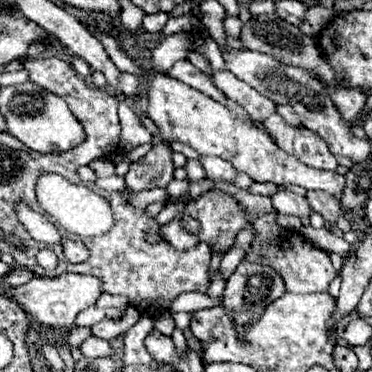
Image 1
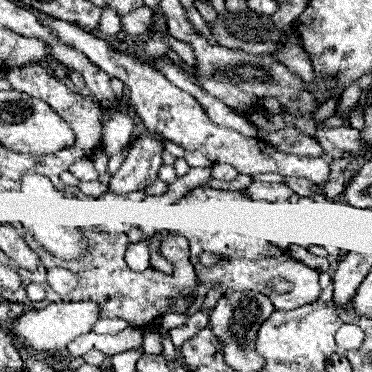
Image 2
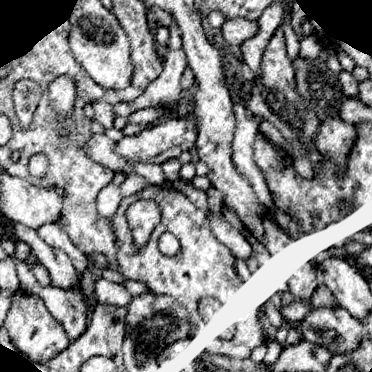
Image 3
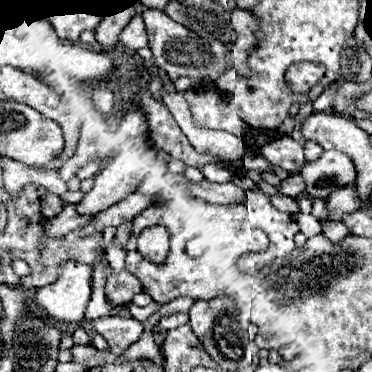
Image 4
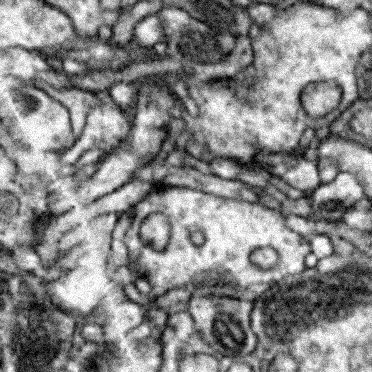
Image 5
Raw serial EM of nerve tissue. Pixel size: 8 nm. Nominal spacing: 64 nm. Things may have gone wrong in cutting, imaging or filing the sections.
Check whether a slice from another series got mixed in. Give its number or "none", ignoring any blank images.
none

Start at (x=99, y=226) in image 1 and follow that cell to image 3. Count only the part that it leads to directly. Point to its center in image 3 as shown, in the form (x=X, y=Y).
(x=62, y=90)

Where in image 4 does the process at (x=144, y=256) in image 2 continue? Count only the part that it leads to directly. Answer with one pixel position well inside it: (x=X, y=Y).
(x=116, y=257)

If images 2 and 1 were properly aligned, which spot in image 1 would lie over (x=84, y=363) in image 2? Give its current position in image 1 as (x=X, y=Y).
(x=91, y=334)

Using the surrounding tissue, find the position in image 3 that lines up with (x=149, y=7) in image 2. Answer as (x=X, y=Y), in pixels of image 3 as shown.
(x=259, y=26)

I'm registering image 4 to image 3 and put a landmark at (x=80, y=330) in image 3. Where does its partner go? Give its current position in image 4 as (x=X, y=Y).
(x=163, y=364)

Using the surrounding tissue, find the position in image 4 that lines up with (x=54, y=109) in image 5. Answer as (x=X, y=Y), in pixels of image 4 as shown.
(x=47, y=127)

